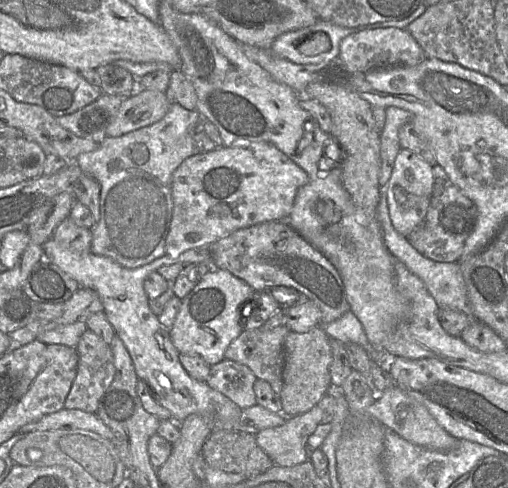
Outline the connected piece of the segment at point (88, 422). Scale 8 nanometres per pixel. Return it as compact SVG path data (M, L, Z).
M66 408L44 415L39 420L26 424L19 430L19 434L63 428L89 430L110 441L115 439L111 429L104 424L96 413L88 413L78 409Z

